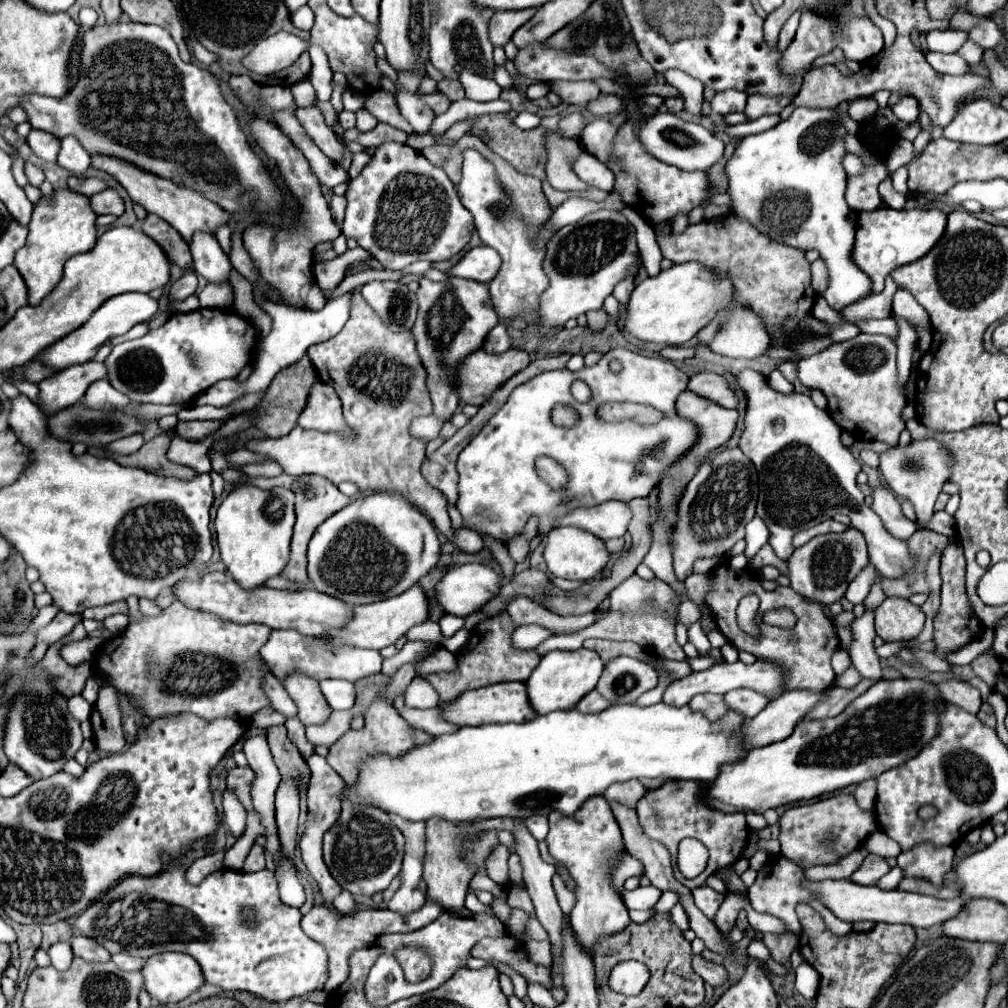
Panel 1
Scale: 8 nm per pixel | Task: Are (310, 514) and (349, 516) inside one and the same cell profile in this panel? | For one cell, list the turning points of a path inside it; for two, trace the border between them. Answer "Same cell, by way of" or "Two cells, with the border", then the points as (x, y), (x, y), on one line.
Two cells, with the border (310, 587), (311, 581), (307, 574), (309, 542), (314, 536), (316, 529), (328, 517), (347, 507), (354, 498)

